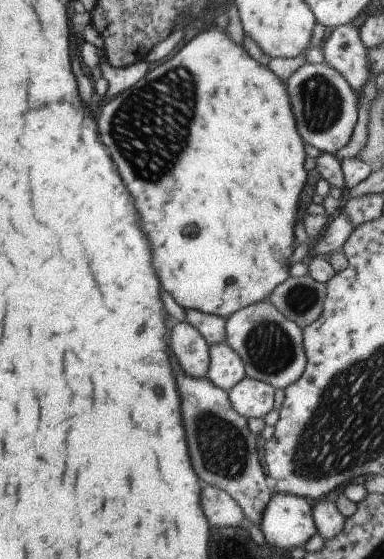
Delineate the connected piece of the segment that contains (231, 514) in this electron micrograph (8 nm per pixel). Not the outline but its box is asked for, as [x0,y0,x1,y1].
[200,487,243,527]

